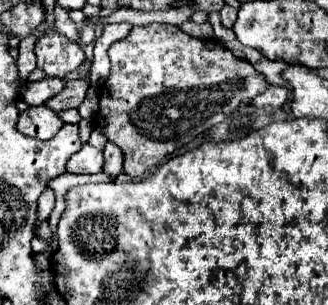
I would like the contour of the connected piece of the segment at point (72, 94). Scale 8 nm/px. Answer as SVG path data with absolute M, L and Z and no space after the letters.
M73 80L65 86L63 92L59 92L57 96L53 96L51 100L45 102L45 106L49 110L55 110L57 114L61 110L69 110L69 108L79 108L79 104L85 100L85 94L87 94L87 88L89 84L87 82L81 82L81 80Z

